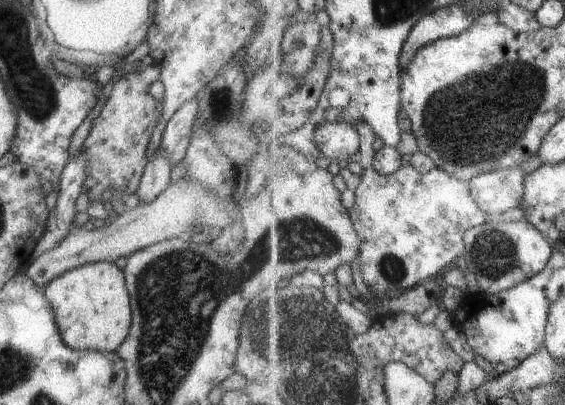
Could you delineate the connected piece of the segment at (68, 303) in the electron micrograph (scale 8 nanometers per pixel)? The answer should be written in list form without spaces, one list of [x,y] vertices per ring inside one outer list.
[[[99,261],[76,266],[52,278],[43,292],[54,312],[61,340],[72,349],[113,352],[130,327],[130,298],[124,274],[115,263]]]

